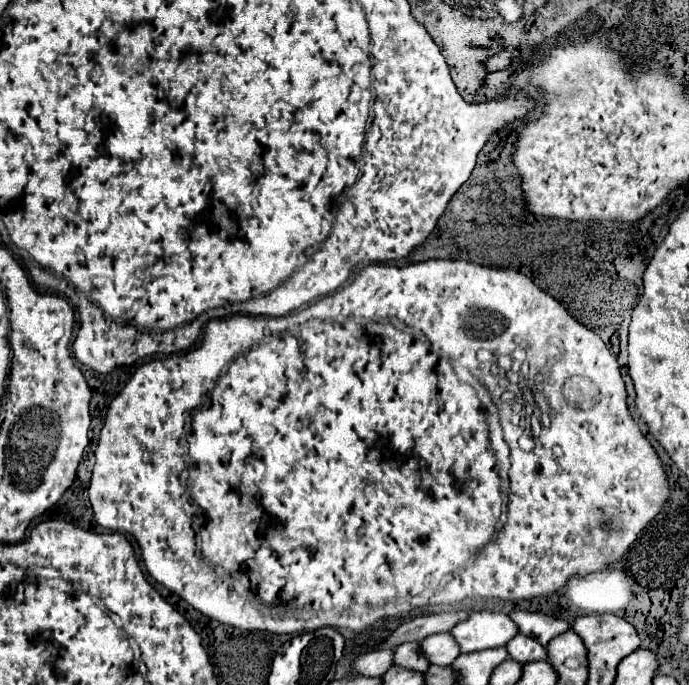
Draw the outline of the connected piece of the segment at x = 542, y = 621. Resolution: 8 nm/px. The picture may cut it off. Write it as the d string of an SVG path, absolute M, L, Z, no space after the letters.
M513 612L513 614L509 614L509 618L517 624L519 634L529 636L529 638L541 642L543 646L553 636L559 636L565 630L569 630L567 622L547 616L547 614L539 614L539 612Z

